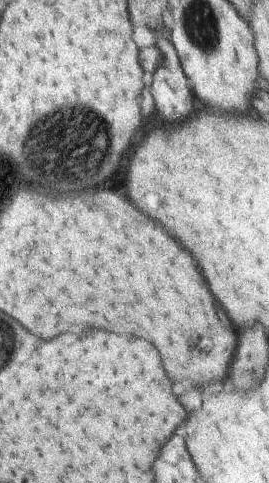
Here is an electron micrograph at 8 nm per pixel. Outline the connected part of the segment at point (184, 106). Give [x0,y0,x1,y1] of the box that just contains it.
[148,25,194,121]

